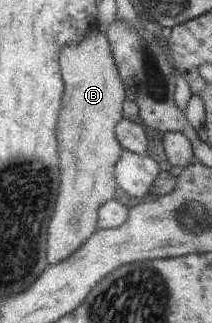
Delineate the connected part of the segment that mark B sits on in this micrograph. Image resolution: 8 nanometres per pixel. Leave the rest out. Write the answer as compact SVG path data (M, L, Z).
M98 26L91 28L86 40L66 46L60 51L60 73L64 79L64 97L58 115L58 145L60 145L60 195L54 210L54 217L48 229L48 265L65 260L74 253L98 229L97 211L99 207L114 199L118 189L115 165L123 148L115 134L115 125L123 118L125 89L119 78L107 37L100 33Z

